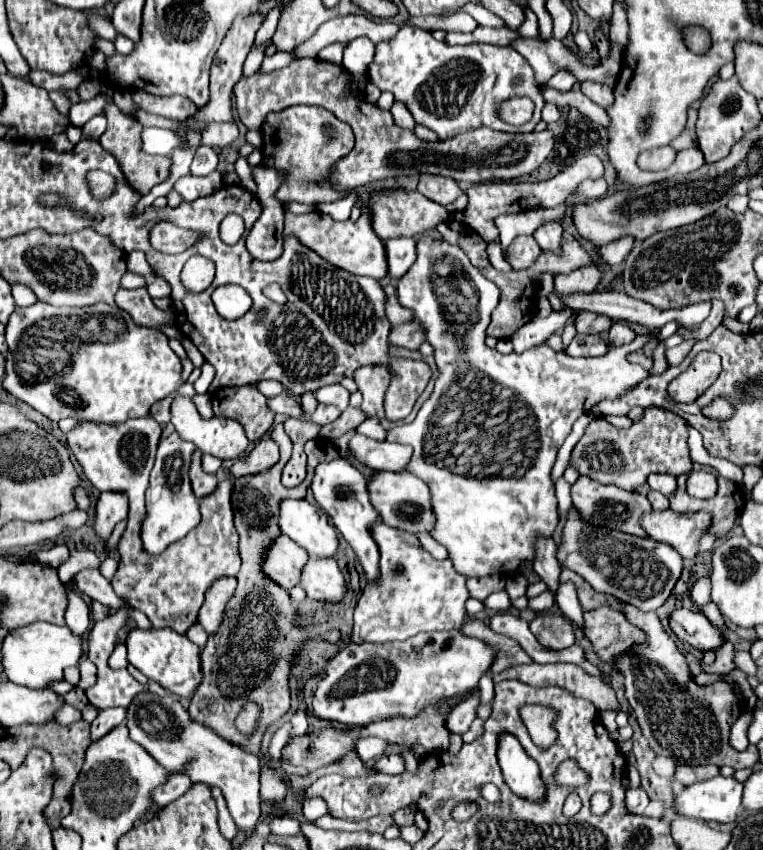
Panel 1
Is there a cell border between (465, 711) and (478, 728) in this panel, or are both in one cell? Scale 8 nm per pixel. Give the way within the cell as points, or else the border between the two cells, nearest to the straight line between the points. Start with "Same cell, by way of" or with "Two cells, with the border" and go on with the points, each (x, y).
Two cells, with the border (462, 735), (464, 735), (470, 729), (472, 722), (477, 718)

